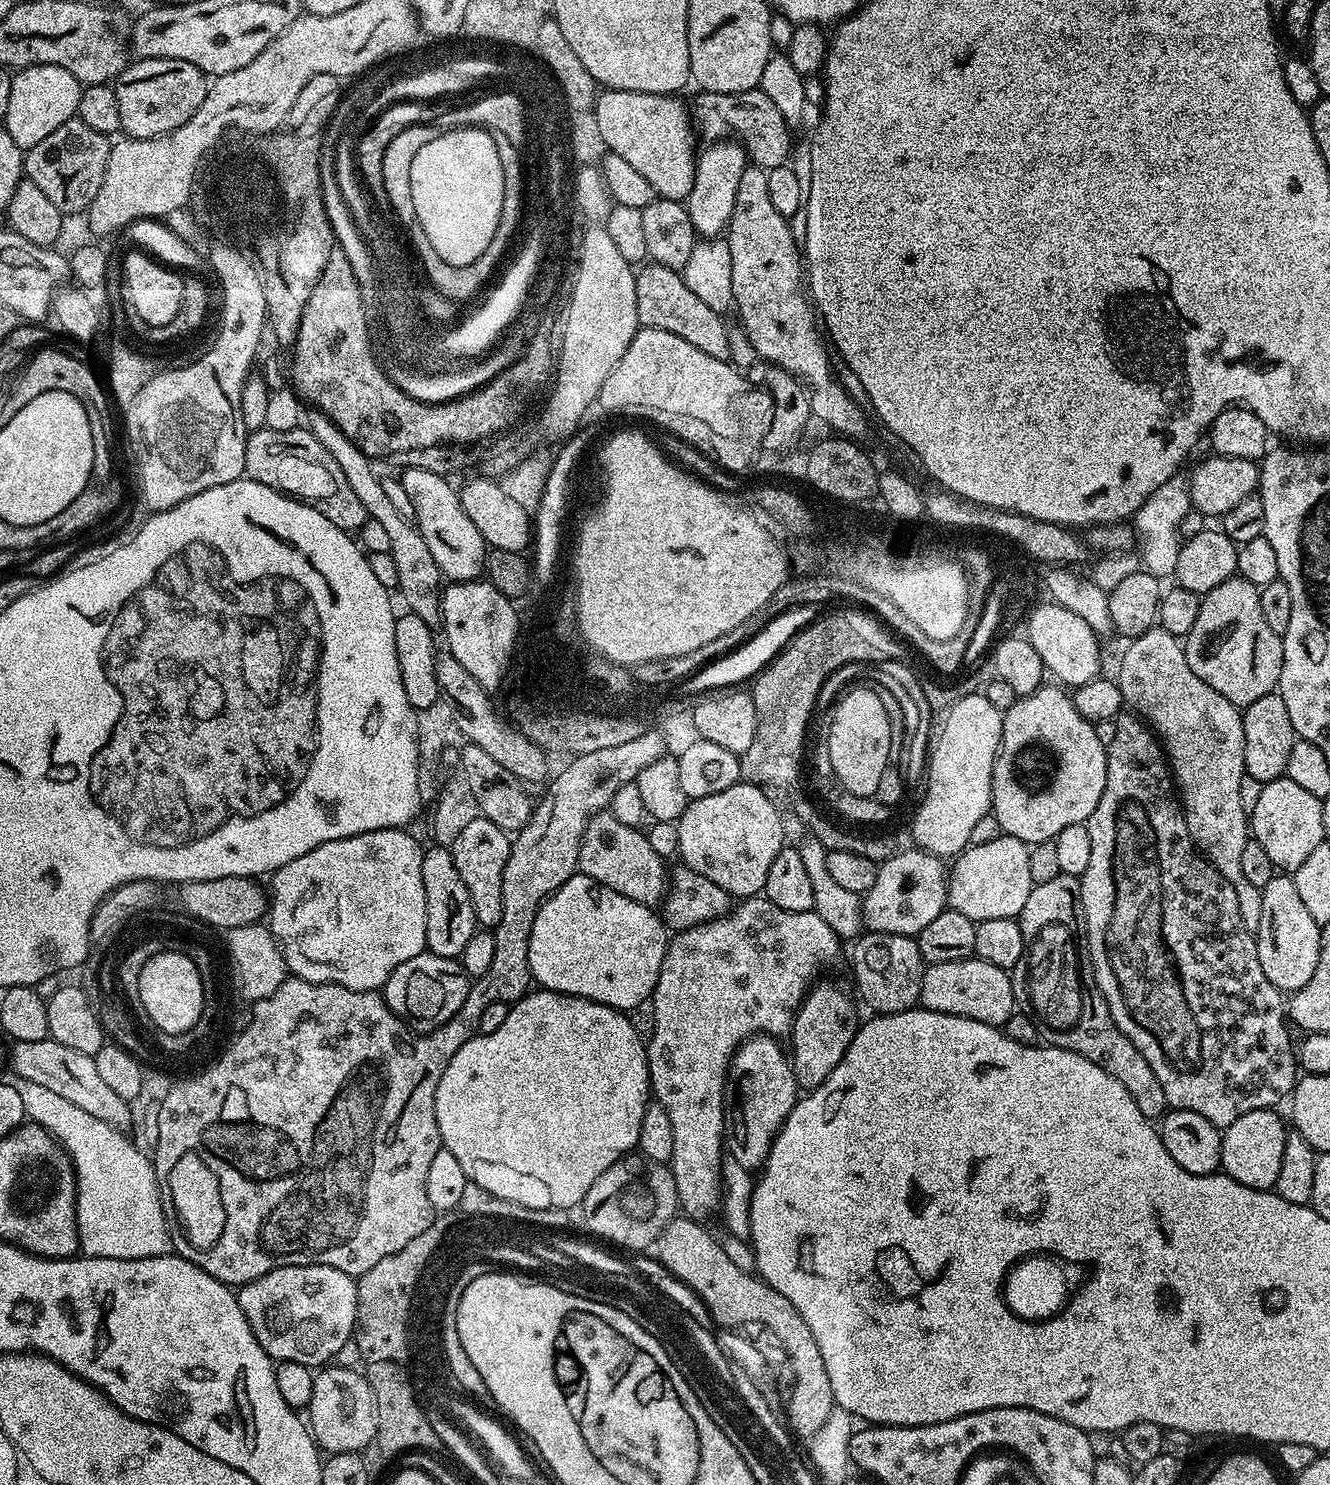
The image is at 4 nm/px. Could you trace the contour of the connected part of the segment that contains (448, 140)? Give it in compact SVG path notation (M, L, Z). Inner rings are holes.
M454 128L444 130L441 131L438 138L434 138L434 142L426 142L426 146L422 146L422 150L418 150L418 155L414 158L414 166L410 166L410 194L414 202L414 219L420 223L421 230L419 231L422 233L422 236L429 240L430 246L434 248L439 258L444 259L450 266L460 267L474 262L486 250L486 246L490 244L490 240L494 238L499 222L499 212L502 210L503 204L502 165L498 160L499 151L495 145L497 141L497 137L493 133L483 128Z

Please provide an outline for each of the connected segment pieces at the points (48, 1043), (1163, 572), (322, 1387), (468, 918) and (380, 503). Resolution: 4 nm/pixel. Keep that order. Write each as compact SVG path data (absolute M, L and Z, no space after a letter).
M51 1038L42 1042L15 1042L12 1047L12 1068L19 1079L38 1082L38 1086L46 1086L54 1094L62 1094L66 1102L74 1102L74 1106L86 1110L92 1117L98 1118L113 1126L125 1126L132 1120L133 1105L123 1100L117 1092L102 1078L96 1065L95 1056L78 1054L78 1050L70 1050L70 1046L62 1046Z
M1177 474L1170 477L1142 506L1136 515L1131 517L1130 524L1134 529L1135 539L1140 544L1140 560L1143 571L1154 575L1161 582L1167 581L1166 578L1175 577L1176 566L1178 564L1178 554L1182 543L1180 524L1186 518L1188 512L1193 511L1192 499L1188 493L1188 482L1183 475Z
M339 1366L321 1367L314 1375L314 1394L306 1409L306 1423L312 1439L325 1453L363 1453L364 1447L376 1439L375 1398L363 1371Z
M448 846L424 848L422 882L426 886L426 948L439 956L459 958L466 950L466 942L478 931L474 906L470 906L470 893L454 866L452 849Z
M320 410L309 411L306 416L306 427L309 432L326 446L326 450L342 466L342 474L346 474L346 482L350 482L350 490L358 494L362 506L366 506L371 520L378 522L390 537L388 553L394 558L394 567L398 570L398 595L404 599L404 604L411 615L422 618L422 622L436 626L441 623L440 594L442 591L442 573L438 562L434 562L434 554L430 554L430 546L426 546L426 538L422 538L420 529L415 523L398 514L397 509L389 501L384 489L383 479L376 477L372 469L373 461L363 453L358 446L342 432L331 417Z

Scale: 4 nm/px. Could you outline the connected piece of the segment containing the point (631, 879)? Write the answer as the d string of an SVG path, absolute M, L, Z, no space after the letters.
M608 810L588 819L580 847L579 871L594 878L594 882L610 886L610 890L618 890L618 894L639 904L656 906L663 901L670 883L670 872L667 867L664 869L664 864L665 857L654 854L647 835L640 828L618 822Z

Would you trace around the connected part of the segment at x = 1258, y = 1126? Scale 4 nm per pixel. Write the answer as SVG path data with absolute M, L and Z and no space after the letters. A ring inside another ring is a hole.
M1276 1108L1250 1110L1250 1114L1242 1114L1238 1122L1230 1122L1230 1126L1223 1129L1220 1138L1220 1168L1223 1175L1254 1190L1267 1192L1275 1189L1278 1169L1282 1166L1282 1150L1286 1150L1289 1134L1285 1117L1283 1120L1278 1113Z

